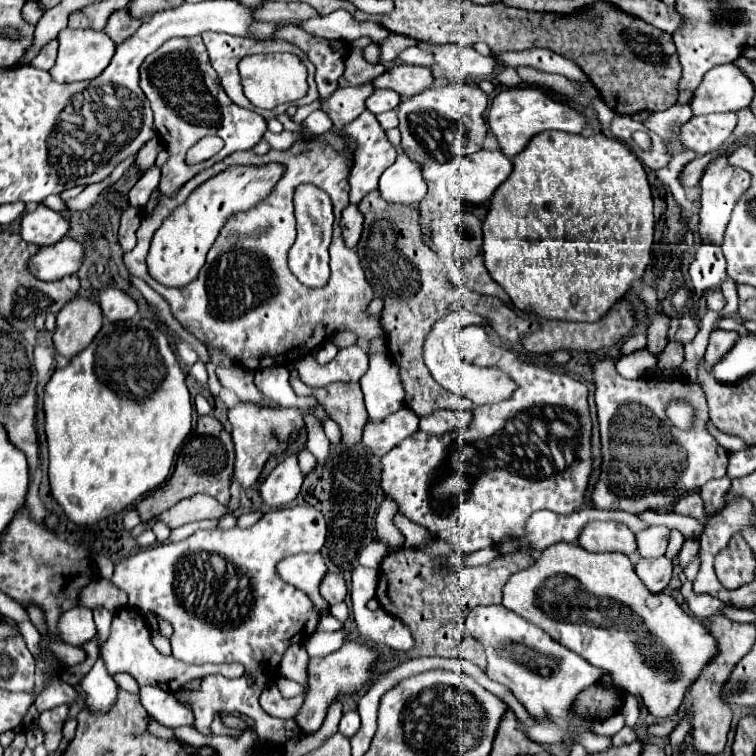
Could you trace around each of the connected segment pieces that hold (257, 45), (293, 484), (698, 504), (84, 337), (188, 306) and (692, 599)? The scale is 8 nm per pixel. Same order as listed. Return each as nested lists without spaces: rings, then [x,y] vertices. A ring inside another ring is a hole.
[[[205,31],[201,34],[203,41],[205,41],[205,47],[209,51],[209,57],[211,57],[211,63],[215,67],[215,71],[219,73],[219,79],[221,79],[221,85],[225,89],[225,93],[231,97],[233,103],[237,103],[239,107],[245,107],[245,109],[255,109],[263,119],[273,119],[275,115],[283,113],[287,109],[287,105],[281,105],[281,109],[257,109],[243,93],[243,87],[241,87],[241,77],[239,77],[239,71],[237,71],[237,63],[247,57],[247,55],[253,55],[253,53],[273,53],[273,51],[291,51],[291,53],[297,53],[301,55],[301,51],[287,43],[287,41],[269,41],[269,43],[261,43],[261,41],[247,41],[243,37],[233,37],[233,35],[223,35],[223,33],[211,33],[211,31]]]
[[[293,453],[293,455],[285,457],[267,475],[263,485],[259,487],[259,493],[269,507],[277,509],[277,507],[291,503],[297,497],[301,485],[303,485],[303,473],[297,463],[297,453]]]
[[[687,493],[687,495],[683,495],[679,501],[675,501],[675,503],[671,505],[669,511],[671,511],[671,513],[677,513],[677,515],[693,517],[693,519],[697,519],[703,527],[705,527],[705,525],[711,521],[711,517],[713,517],[713,513],[707,513],[705,503],[703,503],[703,499],[701,499],[699,493]]]
[[[87,297],[71,299],[59,313],[57,313],[57,329],[53,333],[55,353],[71,359],[79,355],[87,343],[99,333],[103,325],[103,315],[99,305],[91,303]]]
[[[339,87],[333,95],[323,99],[321,111],[333,117],[331,133],[341,137],[347,145],[347,151],[337,151],[333,145],[321,139],[301,139],[293,147],[279,151],[279,155],[287,155],[287,159],[279,159],[285,165],[285,175],[275,185],[271,197],[263,199],[259,207],[245,211],[243,215],[235,215],[229,219],[227,227],[219,233],[219,239],[211,247],[207,255],[207,263],[201,269],[199,277],[185,287],[169,289],[157,283],[145,265],[145,255],[149,251],[149,243],[153,233],[161,227],[163,219],[169,213],[169,207],[179,207],[185,197],[203,181],[211,177],[209,169],[203,169],[193,179],[189,179],[175,195],[159,195],[159,201],[151,215],[141,219],[141,227],[137,229],[137,245],[123,255],[125,267],[131,275],[143,279],[149,287],[161,293],[173,311],[173,317],[199,341],[205,341],[211,347],[225,349],[237,363],[243,367],[257,371],[271,365],[289,365],[309,355],[319,347],[325,339],[329,339],[337,331],[351,331],[357,335],[359,345],[365,345],[373,339],[385,339],[385,329],[381,323],[381,315],[369,315],[367,307],[373,301],[373,289],[365,279],[359,255],[355,249],[345,247],[339,219],[341,211],[349,205],[349,173],[351,159],[347,153],[355,155],[357,145],[351,137],[345,135],[345,125],[357,119],[357,113],[367,109],[373,115],[383,111],[397,109],[401,103],[399,93],[391,89],[375,89],[371,97],[355,97],[355,87]],[[299,183],[315,183],[321,189],[327,189],[333,207],[335,207],[335,225],[333,225],[333,241],[329,247],[331,253],[331,277],[325,287],[307,287],[303,285],[289,269],[287,253],[295,243],[295,215],[293,215],[293,191]]]
[[[689,581],[683,583],[683,597],[687,601],[689,611],[695,617],[699,617],[699,619],[711,617],[711,615],[723,615],[723,609],[725,607],[735,607],[733,603],[723,603],[723,601],[711,597],[711,595],[699,595],[699,593],[695,593],[691,589],[691,583]]]

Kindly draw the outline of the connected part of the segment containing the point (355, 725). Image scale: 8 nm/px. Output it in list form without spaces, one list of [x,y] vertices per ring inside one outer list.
[[[347,711],[347,713],[343,713],[341,723],[339,723],[339,731],[341,731],[343,735],[351,737],[351,735],[355,735],[357,729],[359,729],[359,715],[357,715],[357,711]]]

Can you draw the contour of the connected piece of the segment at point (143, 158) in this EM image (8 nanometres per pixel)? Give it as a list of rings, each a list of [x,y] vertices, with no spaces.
[[[153,137],[153,139],[149,139],[141,149],[139,149],[139,153],[137,153],[137,165],[145,171],[145,169],[149,169],[151,165],[155,165],[155,157],[157,157],[157,153],[163,149],[163,145],[161,145],[161,139],[157,139],[157,137]]]

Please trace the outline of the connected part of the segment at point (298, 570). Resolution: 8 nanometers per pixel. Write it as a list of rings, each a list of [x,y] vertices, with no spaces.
[[[319,553],[291,555],[291,557],[281,559],[277,565],[277,575],[285,583],[309,593],[311,599],[315,599],[321,615],[329,613],[329,603],[319,597],[319,583],[325,573],[327,573],[327,567]]]

